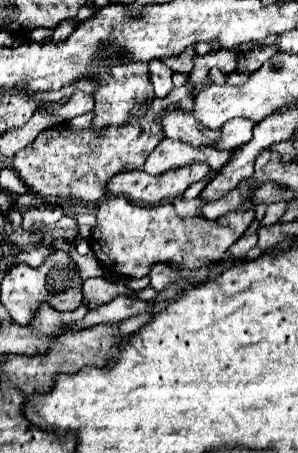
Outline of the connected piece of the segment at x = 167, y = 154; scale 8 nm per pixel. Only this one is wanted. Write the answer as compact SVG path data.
M165 138L149 154L143 170L147 174L157 176L157 174L187 166L187 164L193 164L193 162L209 164L213 170L217 170L223 164L227 164L229 158L231 158L231 152L221 152L221 150L215 150L215 148L191 148L191 144L183 144L179 140Z

